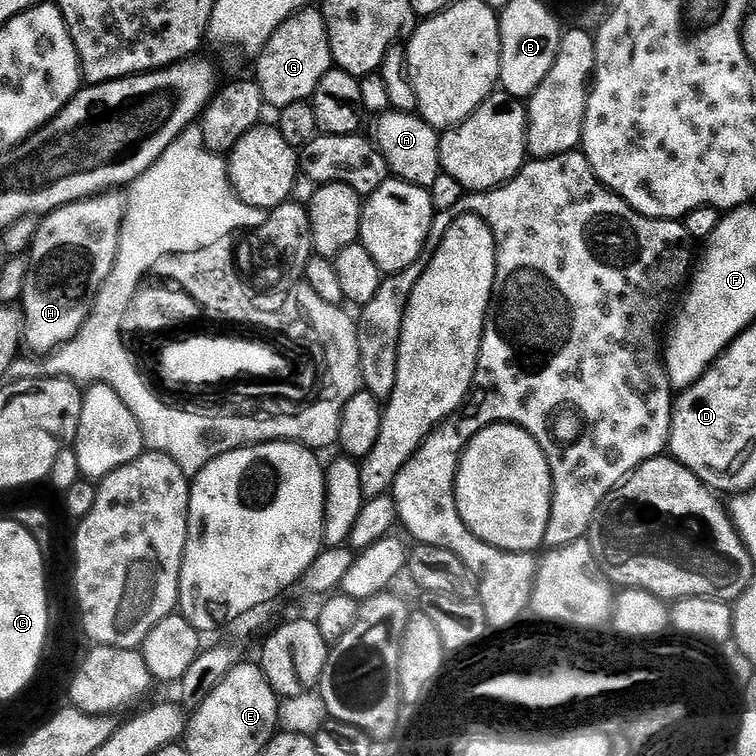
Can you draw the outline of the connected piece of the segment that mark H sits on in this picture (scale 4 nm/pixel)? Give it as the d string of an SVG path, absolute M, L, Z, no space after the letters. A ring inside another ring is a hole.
M97 194L87 200L78 200L74 204L68 204L64 208L57 208L54 212L49 212L40 220L40 228L36 231L36 241L32 243L30 249L30 263L28 265L28 273L26 274L26 286L22 297L22 315L24 318L24 339L23 343L28 344L36 352L44 352L43 354L52 354L61 346L68 343L73 336L80 333L80 327L88 321L88 316L92 312L93 306L96 305L96 295L100 293L100 288L106 282L106 278L110 278L110 270L114 270L114 262L118 254L118 242L120 241L120 227L124 221L124 210L126 200L120 194Z

